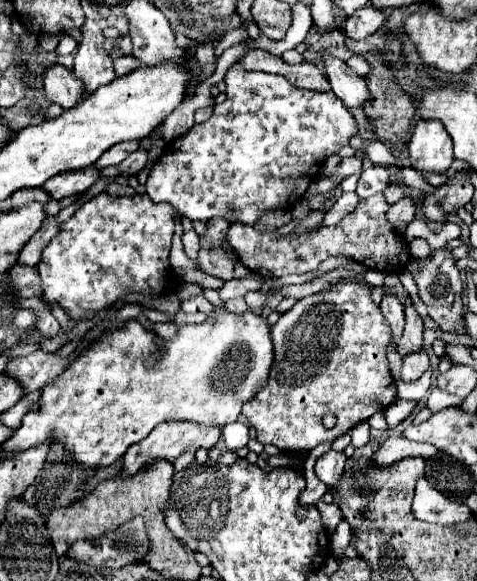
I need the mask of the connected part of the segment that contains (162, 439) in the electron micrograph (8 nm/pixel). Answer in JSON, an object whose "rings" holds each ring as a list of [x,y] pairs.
{"rings":[[[173,421],[173,423],[159,423],[145,439],[141,439],[139,443],[135,443],[133,447],[129,447],[129,451],[125,453],[123,459],[123,473],[131,475],[135,471],[139,471],[141,467],[149,465],[155,459],[167,459],[173,461],[177,455],[181,455],[183,451],[197,451],[199,447],[211,449],[219,437],[221,437],[221,427],[201,427],[199,423],[185,423],[185,421]]]}

